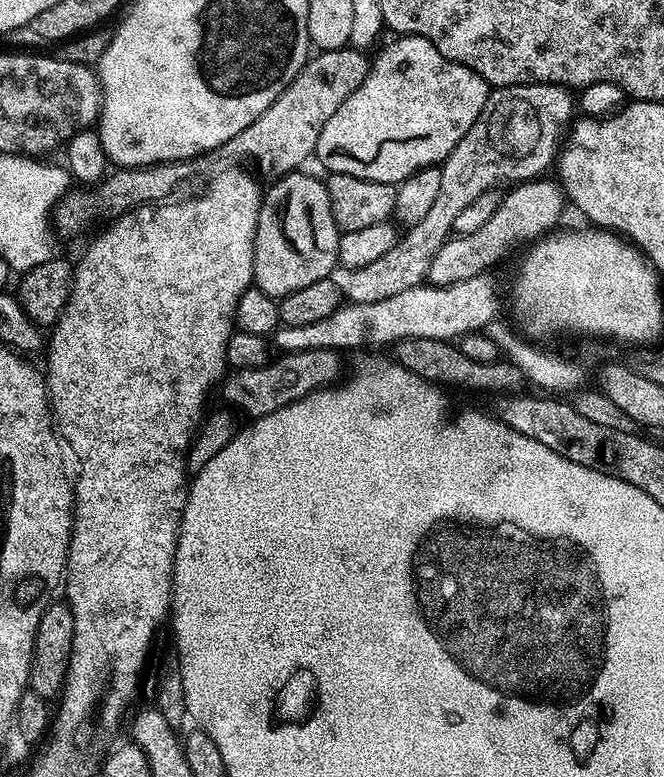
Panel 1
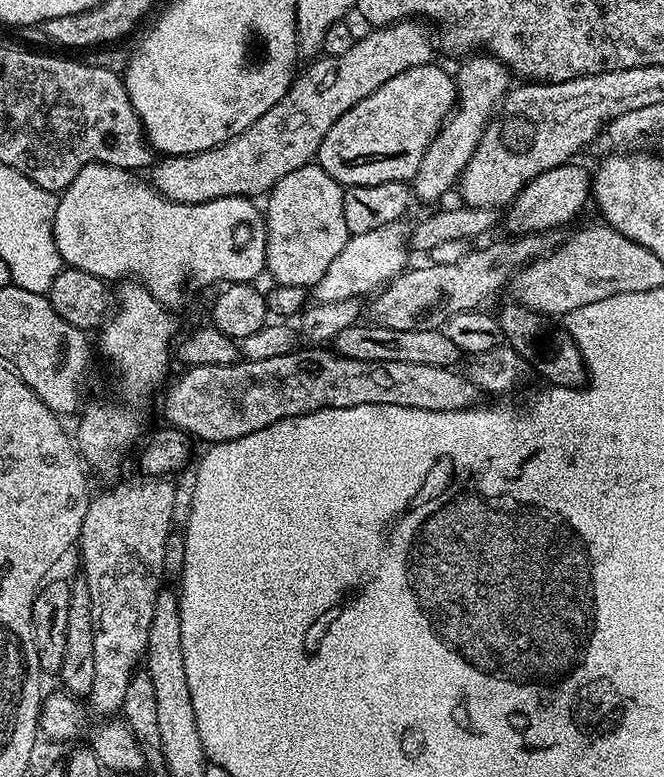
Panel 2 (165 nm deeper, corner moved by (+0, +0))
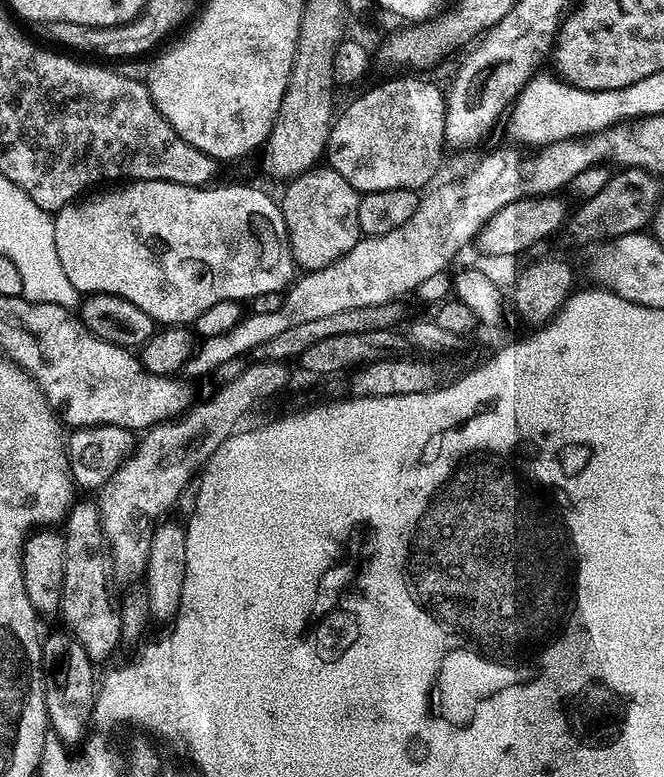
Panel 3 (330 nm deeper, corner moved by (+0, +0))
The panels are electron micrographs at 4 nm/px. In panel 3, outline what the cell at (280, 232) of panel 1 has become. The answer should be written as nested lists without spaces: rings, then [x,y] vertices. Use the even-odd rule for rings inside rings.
[[[327,166],[304,172],[283,185],[284,197],[279,197],[280,213],[286,222],[292,250],[301,269],[313,272],[330,266],[342,258],[362,239],[358,226],[358,206],[361,193],[342,174]]]

